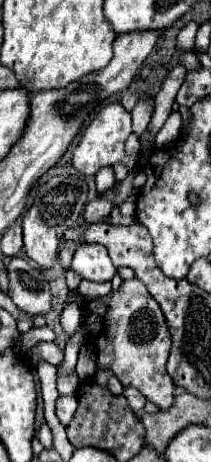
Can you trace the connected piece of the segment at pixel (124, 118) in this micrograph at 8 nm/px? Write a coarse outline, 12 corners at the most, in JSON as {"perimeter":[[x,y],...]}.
{"perimeter":[[105,105],[73,151],[73,167],[95,175],[101,167],[139,158],[125,154],[131,113]]}

